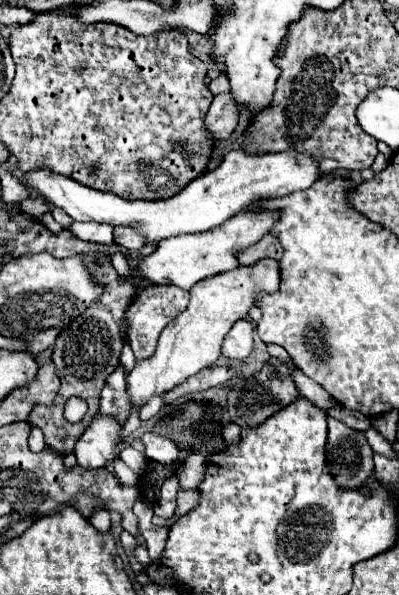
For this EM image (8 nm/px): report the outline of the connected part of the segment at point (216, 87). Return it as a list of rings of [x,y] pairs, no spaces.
[[[221,72],[217,78],[213,78],[213,80],[211,80],[211,84],[209,84],[209,90],[211,90],[213,94],[229,92],[229,78],[227,78],[227,74],[225,74],[225,72]]]

